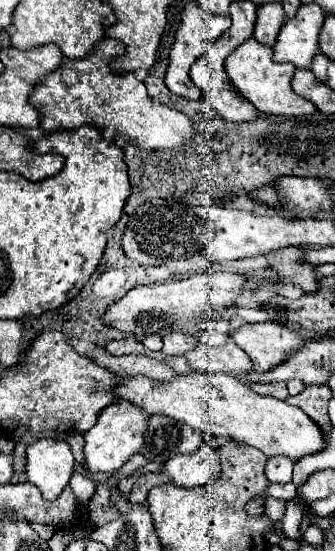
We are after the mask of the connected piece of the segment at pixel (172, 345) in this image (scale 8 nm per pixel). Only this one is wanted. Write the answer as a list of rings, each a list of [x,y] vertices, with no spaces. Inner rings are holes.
[[[176,331],[176,333],[170,333],[170,335],[164,337],[162,351],[168,353],[168,355],[186,355],[196,345],[198,345],[198,341],[192,335],[186,335],[186,333]]]

